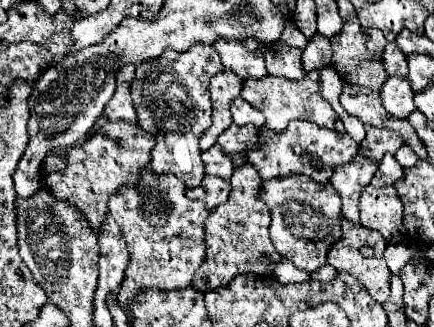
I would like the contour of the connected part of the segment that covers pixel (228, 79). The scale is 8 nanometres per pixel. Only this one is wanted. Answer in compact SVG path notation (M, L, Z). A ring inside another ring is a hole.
M222 71L210 79L210 95L212 95L212 125L208 131L200 135L200 149L206 151L218 139L218 135L232 125L230 117L230 101L240 95L242 79L232 75L232 71Z

